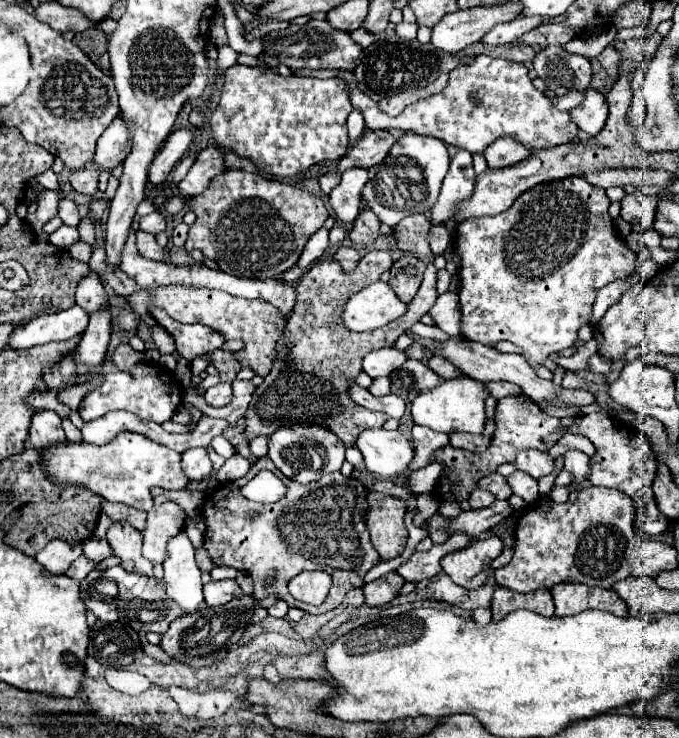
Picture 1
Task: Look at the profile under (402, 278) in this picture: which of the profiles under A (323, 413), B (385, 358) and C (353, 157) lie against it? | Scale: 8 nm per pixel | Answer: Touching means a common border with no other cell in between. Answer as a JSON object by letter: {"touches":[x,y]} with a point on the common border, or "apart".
{"A":{"touches":[420,283]},"B":"apart","C":"apart"}

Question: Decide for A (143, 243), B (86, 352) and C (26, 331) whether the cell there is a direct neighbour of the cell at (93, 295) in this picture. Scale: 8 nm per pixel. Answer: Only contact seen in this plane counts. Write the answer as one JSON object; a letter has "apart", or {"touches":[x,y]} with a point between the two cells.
{"A":"apart","B":{"touches":[101,310]},"C":{"touches":[83,309]}}

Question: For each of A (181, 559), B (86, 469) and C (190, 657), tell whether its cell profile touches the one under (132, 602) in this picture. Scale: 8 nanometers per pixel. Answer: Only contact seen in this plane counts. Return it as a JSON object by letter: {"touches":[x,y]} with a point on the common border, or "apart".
{"A":{"touches":[171,598]},"B":"apart","C":{"touches":[170,624]}}

